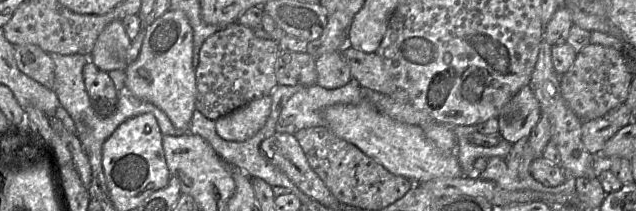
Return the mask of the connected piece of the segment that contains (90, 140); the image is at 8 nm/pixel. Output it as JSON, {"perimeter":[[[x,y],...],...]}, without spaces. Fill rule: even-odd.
{"perimeter":[[[50,53],[49,55],[55,64],[55,82],[52,90],[55,91],[55,93],[57,94],[61,106],[68,112],[70,117],[73,119],[77,128],[77,137],[79,138],[85,153],[89,157],[89,161],[92,168],[92,182],[88,189],[89,194],[93,192],[97,182],[97,173],[99,173],[99,163],[102,163],[103,144],[113,134],[113,132],[126,120],[146,113],[151,113],[156,118],[160,131],[163,135],[178,136],[184,133],[189,133],[189,132],[181,132],[178,129],[176,129],[172,124],[172,122],[170,121],[170,119],[168,118],[168,116],[163,111],[161,111],[155,105],[147,101],[139,100],[133,97],[128,93],[128,91],[125,91],[125,93],[121,93],[120,95],[118,95],[117,110],[112,116],[107,118],[100,118],[94,111],[89,95],[85,89],[85,83],[83,77],[83,68],[89,61],[90,56],[84,56],[80,54],[61,55],[56,53]]]}

